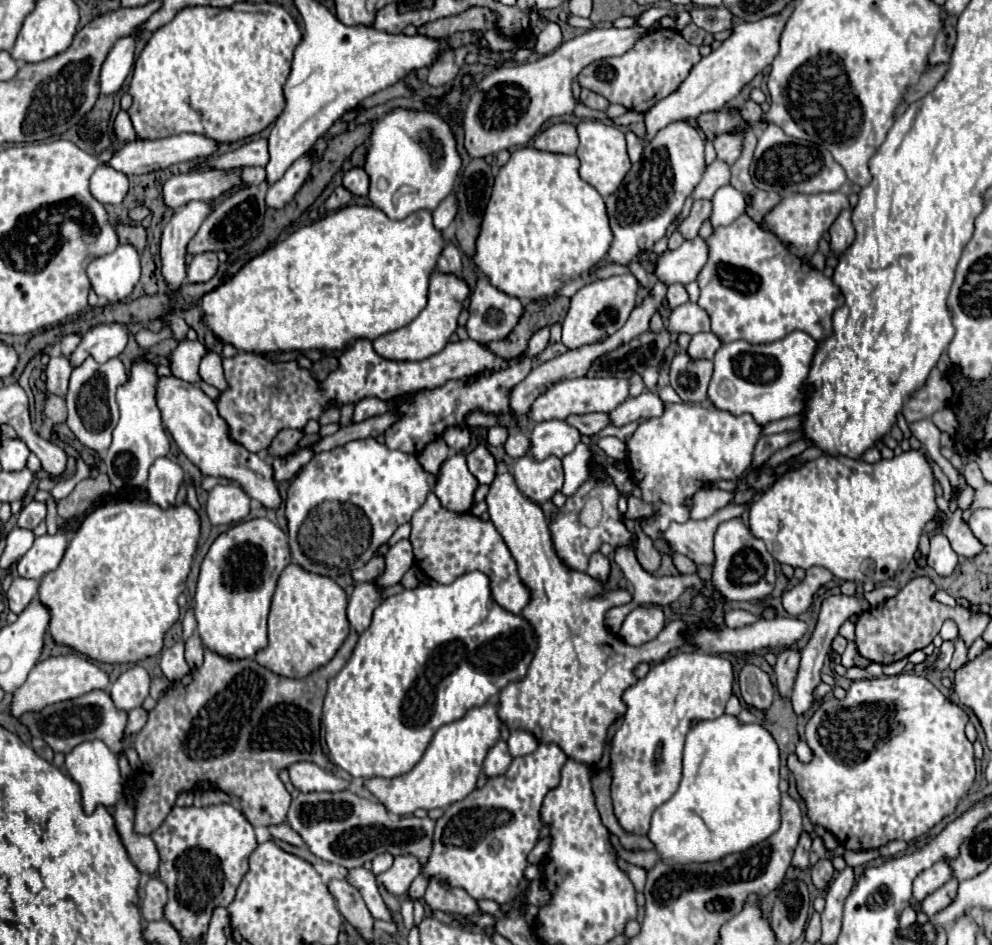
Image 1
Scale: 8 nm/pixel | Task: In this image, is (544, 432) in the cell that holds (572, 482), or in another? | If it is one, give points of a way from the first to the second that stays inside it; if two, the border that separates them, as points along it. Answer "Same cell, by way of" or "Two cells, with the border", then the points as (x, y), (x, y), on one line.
Two cells, with the border (561, 459), (564, 458), (564, 456), (567, 456), (569, 453), (572, 453), (576, 449), (576, 446), (581, 442)

